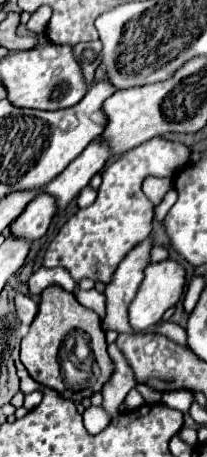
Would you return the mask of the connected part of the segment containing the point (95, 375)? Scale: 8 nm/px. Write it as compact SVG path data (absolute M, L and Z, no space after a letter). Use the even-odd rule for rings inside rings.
M56 284L46 288L46 292L42 292L42 296L40 296L38 316L34 318L34 324L30 326L28 336L22 338L20 360L36 382L60 392L64 398L74 400L74 402L80 402L82 398L90 398L90 394L94 394L94 392L100 392L102 384L106 382L106 378L112 372L112 360L106 352L106 338L104 338L104 332L100 328L98 314L94 310L84 308L76 300L74 292L66 292L64 288L58 288ZM74 328L80 328L80 330L90 334L90 352L92 352L90 358L92 358L92 362L90 364L84 364L84 362L74 364L70 358L72 368L68 368L60 358L60 344L62 344L64 336Z

